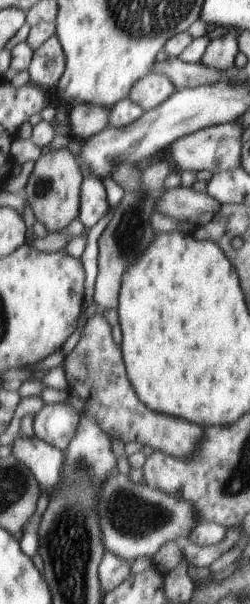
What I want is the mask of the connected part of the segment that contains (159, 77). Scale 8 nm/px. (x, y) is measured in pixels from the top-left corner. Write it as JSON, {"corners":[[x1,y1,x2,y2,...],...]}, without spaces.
{"corners":[[153,72,136,84,133,92,130,92,130,98,146,111,153,111,170,100,176,91,177,87,168,74]]}

